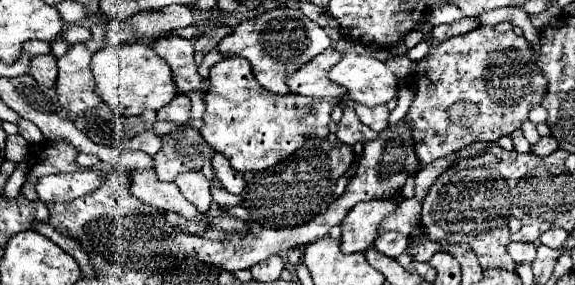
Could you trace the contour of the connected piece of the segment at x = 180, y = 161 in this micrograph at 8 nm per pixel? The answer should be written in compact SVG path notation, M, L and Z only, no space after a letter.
M177 129L161 137L161 151L153 157L155 175L161 181L173 181L183 171L199 171L207 179L217 179L211 159L213 147L201 139L195 129Z

